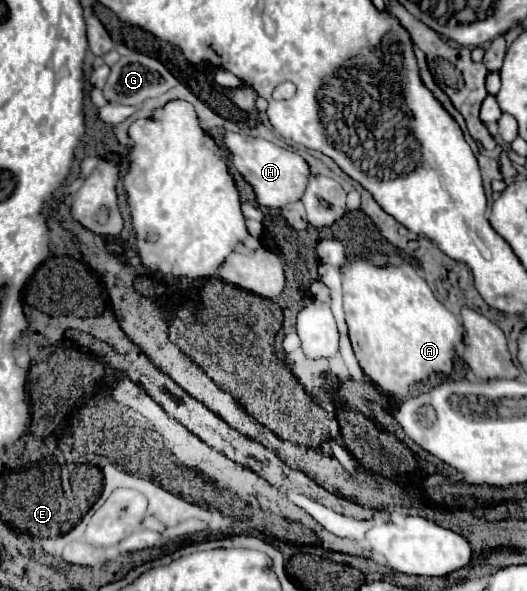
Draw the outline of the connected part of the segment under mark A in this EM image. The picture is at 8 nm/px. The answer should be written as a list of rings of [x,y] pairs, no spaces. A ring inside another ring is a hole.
[[[346,255],[340,275],[350,341],[354,347],[354,355],[366,377],[370,377],[376,385],[380,385],[384,391],[392,395],[406,395],[410,385],[426,379],[430,373],[448,375],[452,371],[452,347],[460,347],[464,329],[460,321],[434,297],[428,283],[418,275],[418,271],[412,265],[374,265],[368,257]]]

